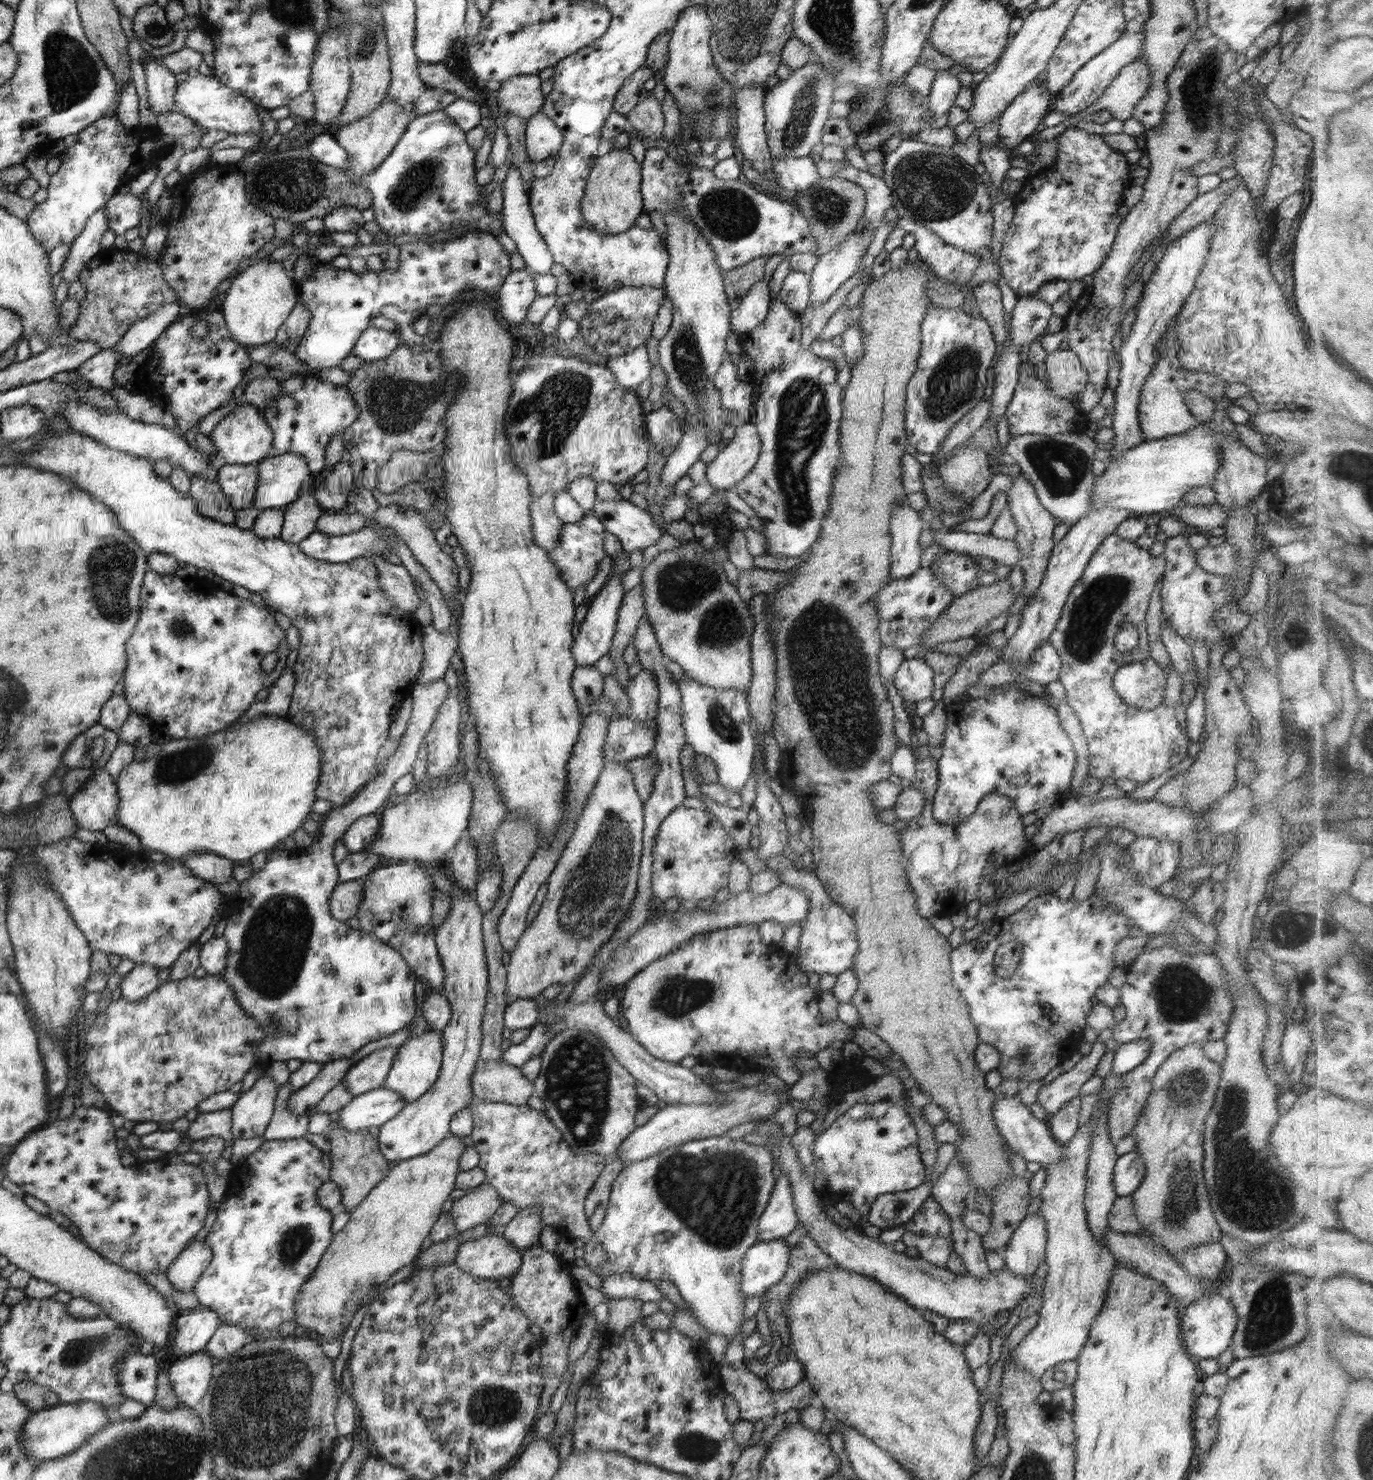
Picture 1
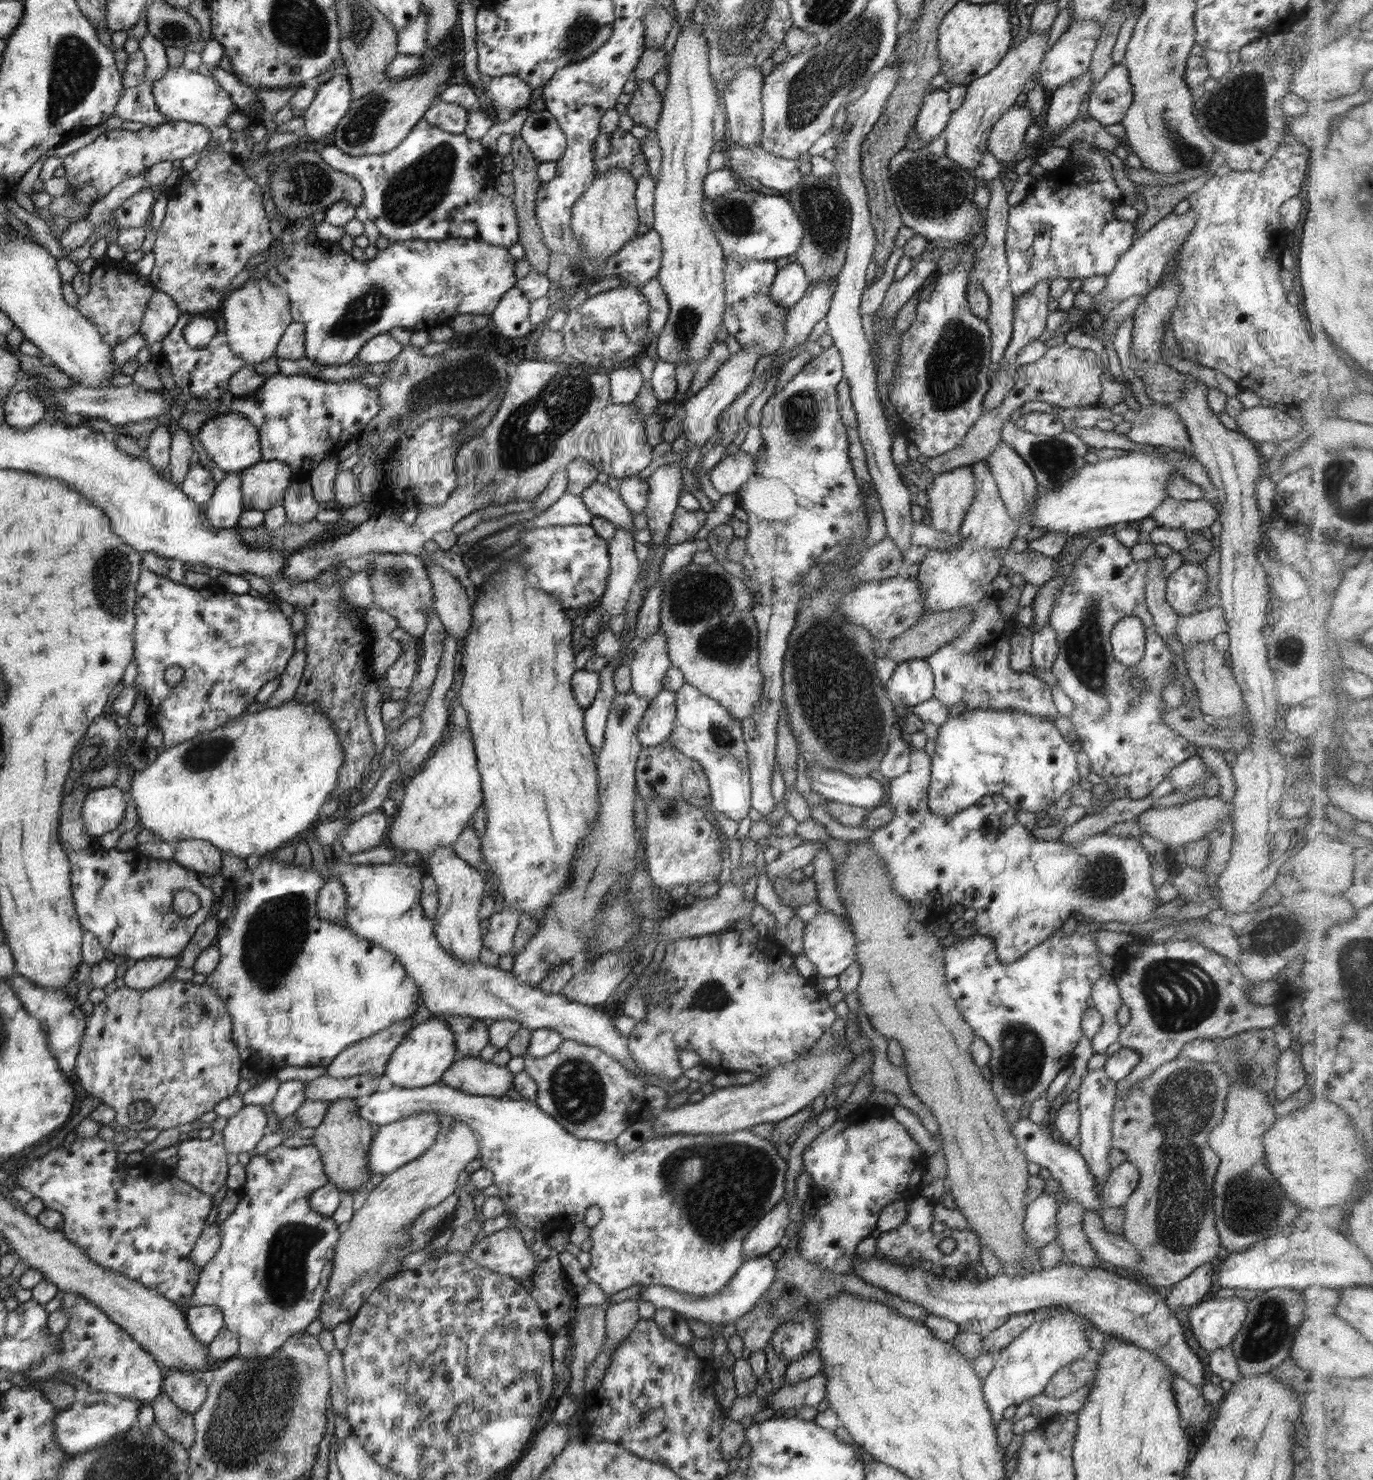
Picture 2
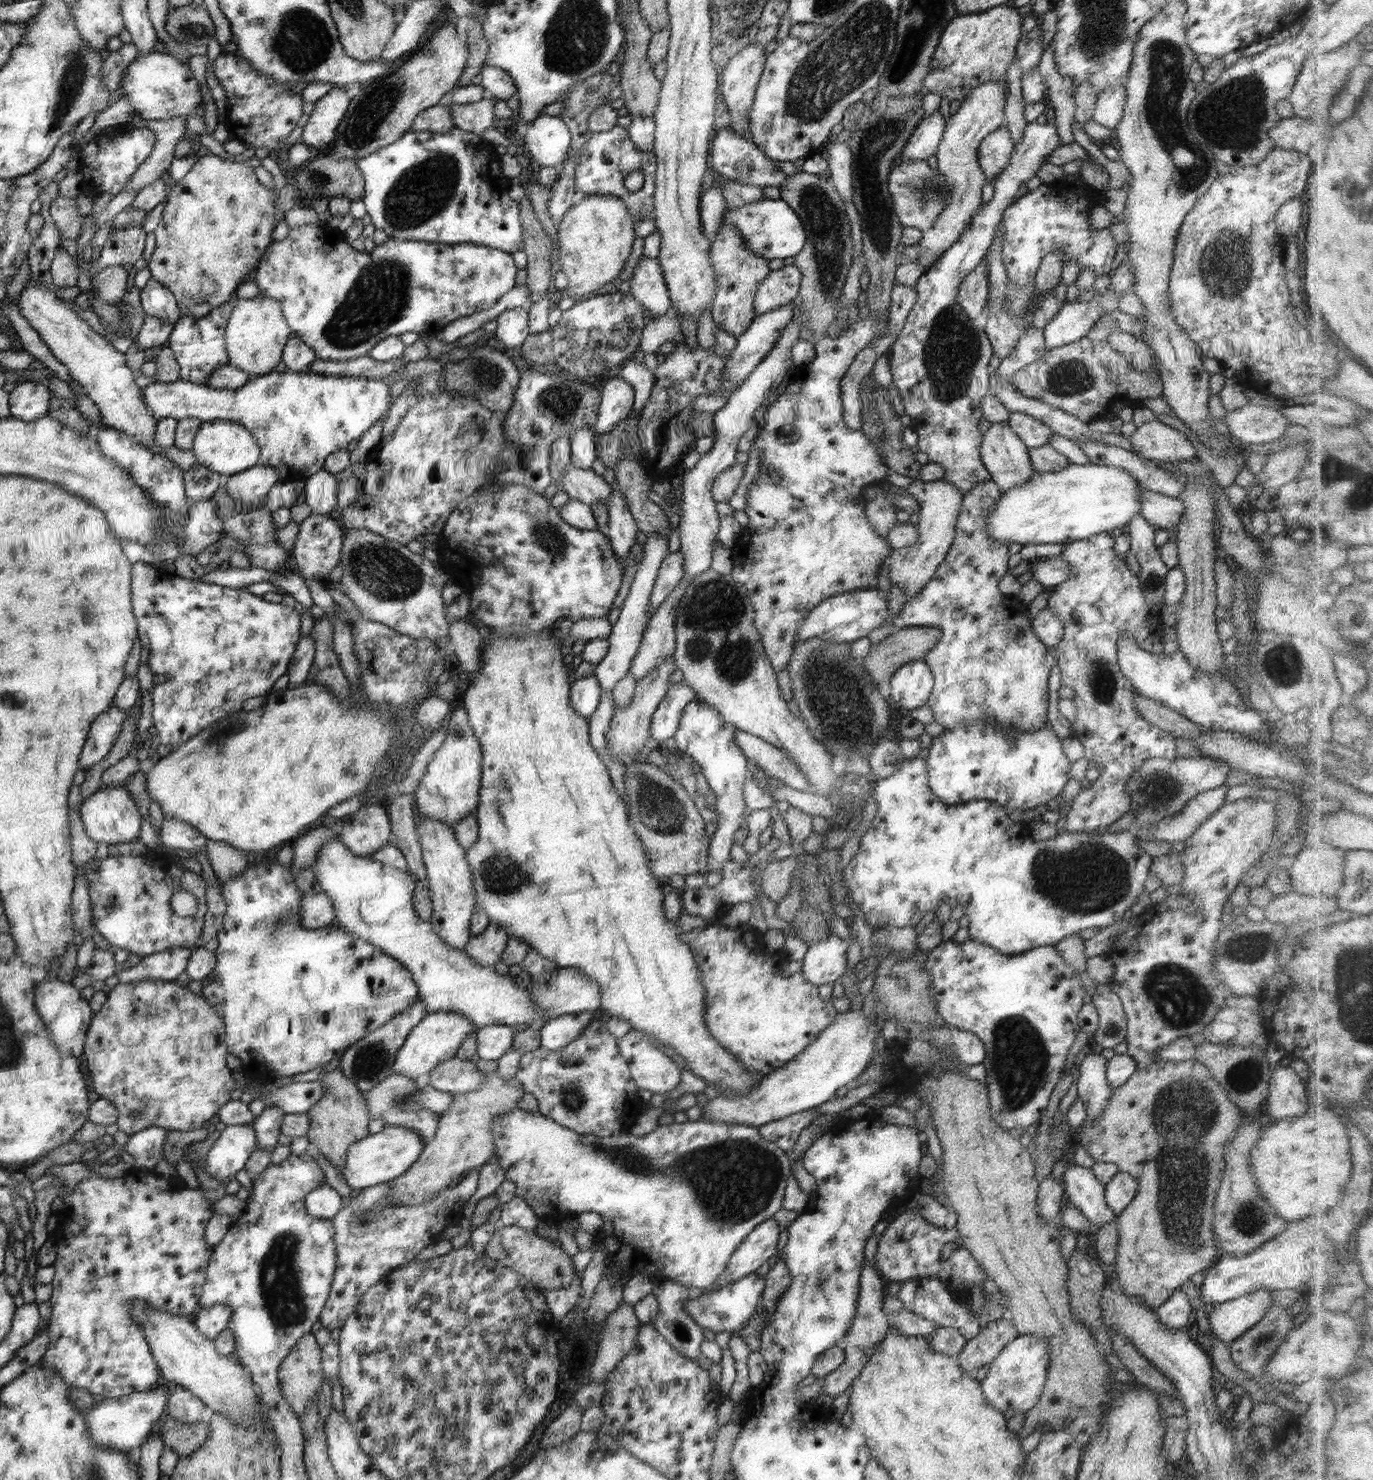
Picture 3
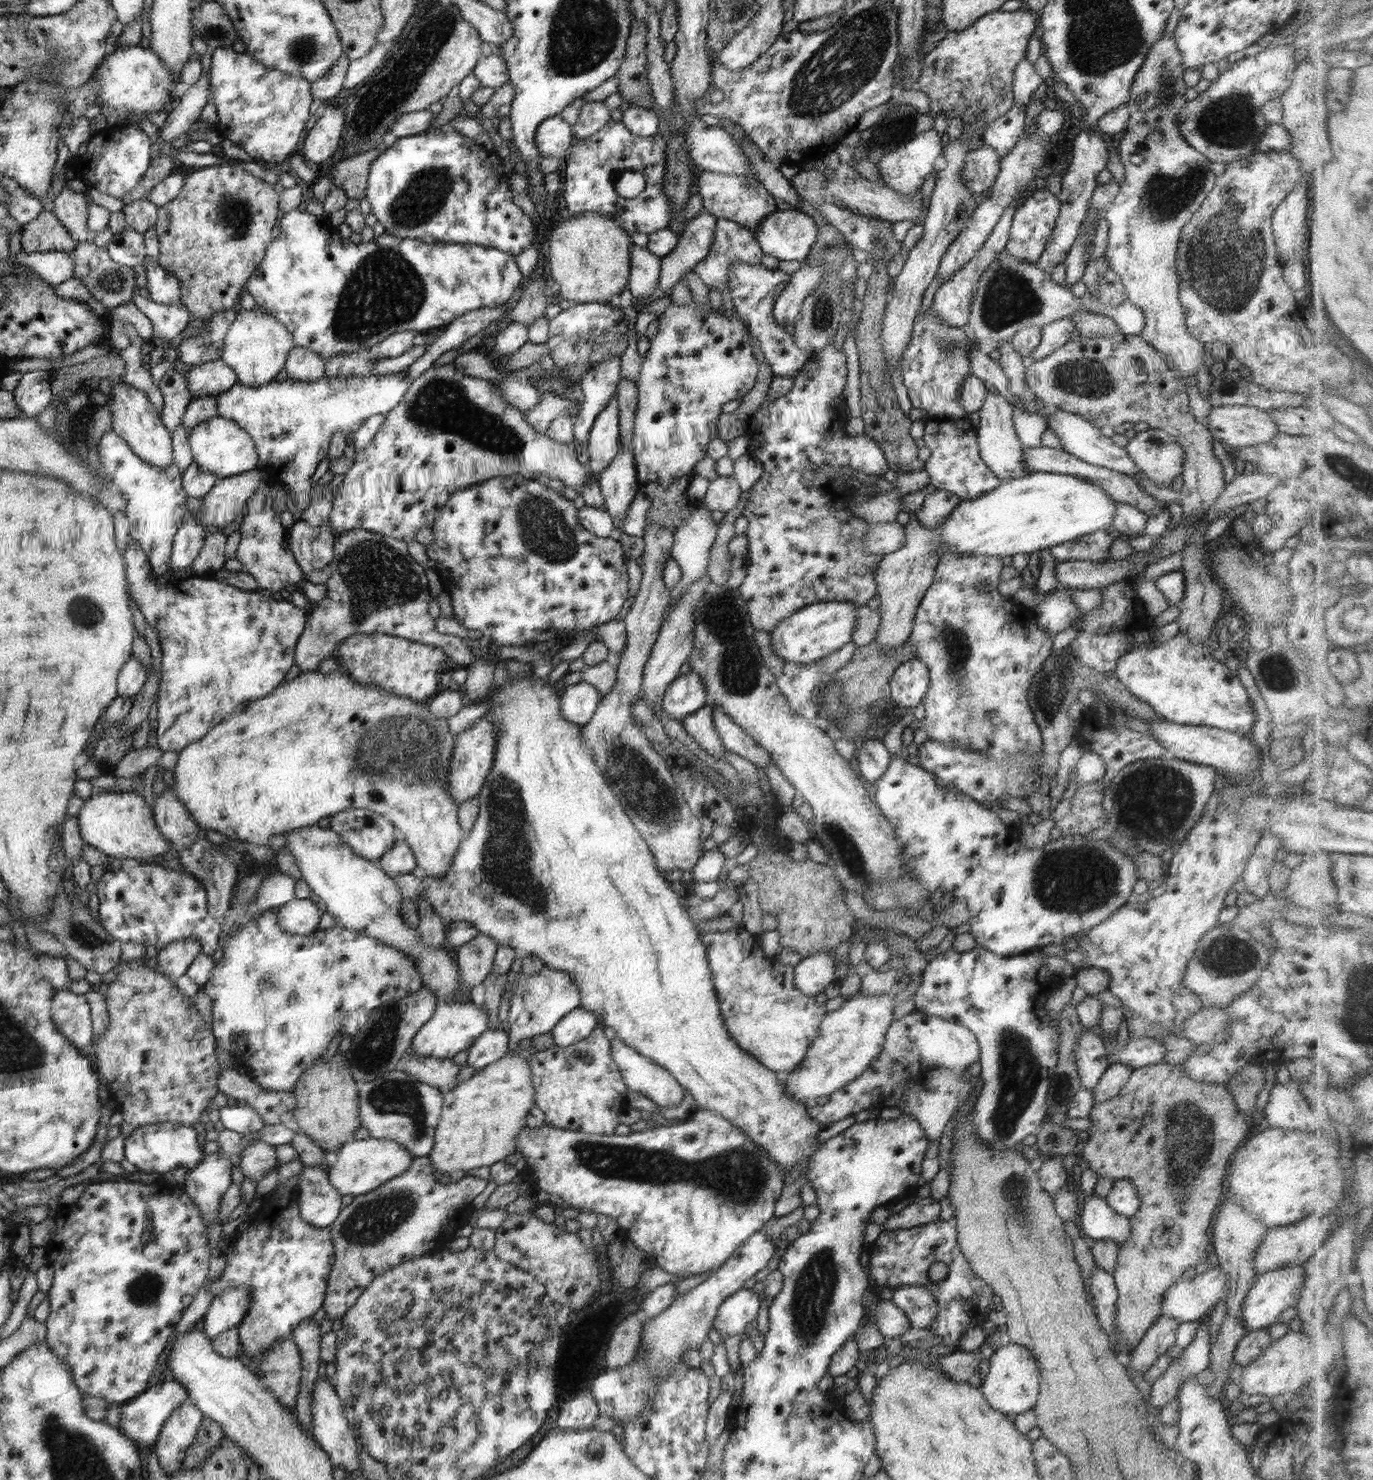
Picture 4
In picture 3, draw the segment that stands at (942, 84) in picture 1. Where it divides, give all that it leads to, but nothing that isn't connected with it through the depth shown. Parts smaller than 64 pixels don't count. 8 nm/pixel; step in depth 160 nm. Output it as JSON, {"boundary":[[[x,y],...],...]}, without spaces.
{"boundary":[[[940,111],[925,116],[910,135],[909,142],[903,148],[901,160],[926,161],[929,156],[936,154],[944,131],[945,122]]]}

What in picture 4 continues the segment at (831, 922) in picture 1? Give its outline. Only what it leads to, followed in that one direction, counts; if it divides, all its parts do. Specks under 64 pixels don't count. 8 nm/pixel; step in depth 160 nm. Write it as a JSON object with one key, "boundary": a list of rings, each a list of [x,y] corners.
{"boundary":[[[812,953],[794,966],[793,984],[802,994],[815,998],[830,984],[837,982],[834,971],[835,960],[830,953]]]}

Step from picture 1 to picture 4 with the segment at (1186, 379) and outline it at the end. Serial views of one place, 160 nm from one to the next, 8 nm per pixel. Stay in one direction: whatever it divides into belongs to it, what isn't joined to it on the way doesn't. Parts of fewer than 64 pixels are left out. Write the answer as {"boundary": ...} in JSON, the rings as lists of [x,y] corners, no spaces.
{"boundary":[[[1149,428],[1146,431],[1137,432],[1137,436],[1129,440],[1125,448],[1128,456],[1138,465],[1139,474],[1149,478],[1159,486],[1172,488],[1174,478],[1183,471],[1184,450],[1166,431]]]}

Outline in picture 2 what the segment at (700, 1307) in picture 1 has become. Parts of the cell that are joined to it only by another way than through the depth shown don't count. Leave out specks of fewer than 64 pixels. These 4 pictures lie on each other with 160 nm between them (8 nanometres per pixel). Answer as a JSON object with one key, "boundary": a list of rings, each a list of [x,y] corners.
{"boundary":[[[433,1084],[424,1088],[400,1088],[392,1087],[384,1092],[376,1091],[370,1095],[366,1104],[360,1107],[360,1115],[370,1123],[382,1126],[398,1122],[410,1114],[434,1111],[438,1114],[452,1116],[456,1121],[466,1122],[480,1136],[480,1162],[481,1166],[493,1173],[493,1184],[499,1190],[499,1197],[505,1204],[507,1214],[515,1214],[515,1223],[511,1226],[519,1229],[527,1226],[546,1235],[546,1225],[552,1230],[558,1230],[558,1222],[564,1224],[564,1229],[570,1231],[580,1220],[584,1220],[586,1211],[596,1205],[602,1211],[600,1222],[591,1228],[589,1238],[593,1241],[591,1263],[585,1272],[590,1281],[595,1282],[609,1296],[615,1292],[626,1290],[636,1284],[642,1286],[660,1285],[671,1288],[682,1294],[704,1297],[713,1295],[722,1290],[736,1271],[743,1265],[743,1242],[746,1235],[758,1224],[758,1221],[786,1198],[785,1177],[788,1161],[777,1151],[777,1146],[750,1132],[750,1130],[738,1130],[731,1134],[714,1135],[660,1135],[647,1140],[632,1152],[621,1152],[615,1142],[582,1141],[570,1135],[553,1116],[544,1112],[535,1102],[530,1100],[512,1100],[506,1097],[479,1097],[478,1095],[466,1094],[465,1091],[456,1090],[446,1084]]]}

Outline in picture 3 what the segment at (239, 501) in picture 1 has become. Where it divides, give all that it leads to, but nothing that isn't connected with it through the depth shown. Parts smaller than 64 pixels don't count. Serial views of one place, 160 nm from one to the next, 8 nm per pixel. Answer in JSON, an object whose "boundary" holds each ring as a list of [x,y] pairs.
{"boundary":[[[213,498],[190,503],[182,546],[184,554],[196,556],[224,535],[222,520],[216,514],[216,504]]]}

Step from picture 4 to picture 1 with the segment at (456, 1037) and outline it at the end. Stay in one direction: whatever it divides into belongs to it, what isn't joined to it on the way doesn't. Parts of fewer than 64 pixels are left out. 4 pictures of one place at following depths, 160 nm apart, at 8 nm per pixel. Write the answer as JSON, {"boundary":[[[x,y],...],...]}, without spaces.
{"boundary":[[[430,1029],[416,1037],[409,1037],[398,1049],[389,1070],[385,1087],[398,1093],[405,1104],[417,1101],[437,1082],[443,1062],[443,1039],[440,1030]]]}

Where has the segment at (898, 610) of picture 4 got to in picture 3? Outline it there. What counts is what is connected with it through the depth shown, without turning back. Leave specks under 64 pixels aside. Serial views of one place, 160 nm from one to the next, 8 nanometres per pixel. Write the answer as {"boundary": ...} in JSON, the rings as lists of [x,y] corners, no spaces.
{"boundary":[[[914,479],[907,489],[920,506],[914,517],[914,524],[919,530],[919,540],[912,546],[892,549],[889,557],[889,577],[891,588],[900,587],[909,601],[917,595],[918,590],[931,581],[937,566],[940,566],[950,550],[955,539],[956,520],[961,512],[963,494],[957,486],[944,479],[932,482]]]}

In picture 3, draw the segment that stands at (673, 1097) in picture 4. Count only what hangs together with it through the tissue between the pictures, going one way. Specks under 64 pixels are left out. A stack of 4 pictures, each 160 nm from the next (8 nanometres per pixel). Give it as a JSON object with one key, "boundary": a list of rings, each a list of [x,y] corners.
{"boundary":[[[636,1029],[617,1043],[619,1053],[629,1064],[632,1080],[639,1089],[667,1094],[680,1084],[681,1069],[643,1033]]]}

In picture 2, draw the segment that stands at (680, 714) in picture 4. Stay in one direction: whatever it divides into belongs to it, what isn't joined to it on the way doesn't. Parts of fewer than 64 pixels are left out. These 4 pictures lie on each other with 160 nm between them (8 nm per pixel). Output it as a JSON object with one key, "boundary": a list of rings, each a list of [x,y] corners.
{"boundary":[[[662,689],[651,700],[637,726],[637,737],[644,747],[665,745],[676,722],[676,693]]]}

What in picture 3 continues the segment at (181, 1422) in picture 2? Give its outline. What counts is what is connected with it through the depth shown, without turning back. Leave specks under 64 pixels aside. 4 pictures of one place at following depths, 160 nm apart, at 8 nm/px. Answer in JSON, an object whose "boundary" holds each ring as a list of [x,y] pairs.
{"boundary":[[[164,1417],[162,1424],[163,1445],[171,1448],[180,1457],[191,1455],[209,1437],[209,1424],[203,1421],[181,1423],[172,1417]]]}

